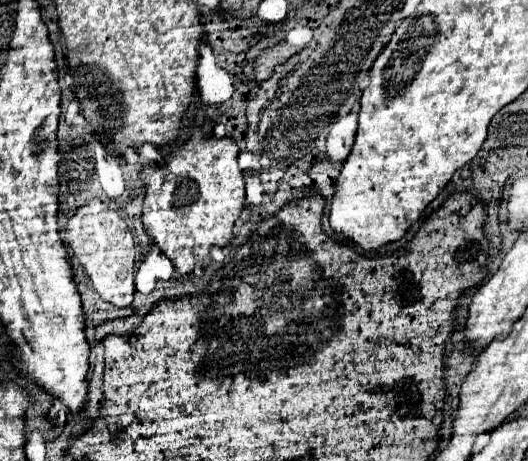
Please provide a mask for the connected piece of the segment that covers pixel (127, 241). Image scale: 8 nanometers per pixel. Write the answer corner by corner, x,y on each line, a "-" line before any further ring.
91,200
87,206
79,208
73,218
67,222
67,230
63,236
69,242
73,258
87,270
95,290
101,294
105,302
115,304
117,308
125,308
133,302
135,294
135,242
125,224
125,220
101,200

